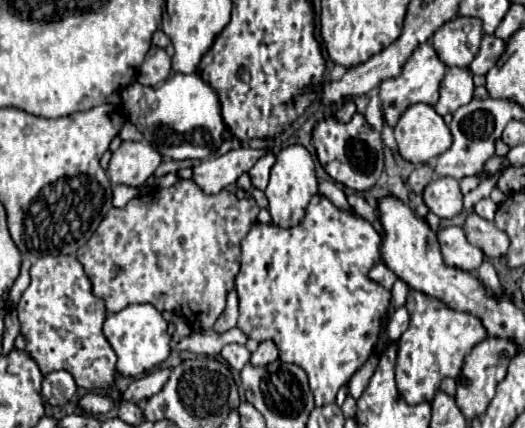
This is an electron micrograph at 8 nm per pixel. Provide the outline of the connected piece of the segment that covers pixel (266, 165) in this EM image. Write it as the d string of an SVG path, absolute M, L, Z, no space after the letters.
M268 153L266 157L262 157L250 171L248 171L248 175L250 175L250 181L252 181L252 187L256 187L256 189L266 189L266 185L268 185L268 175L270 175L270 167L274 165L274 155L272 153Z

